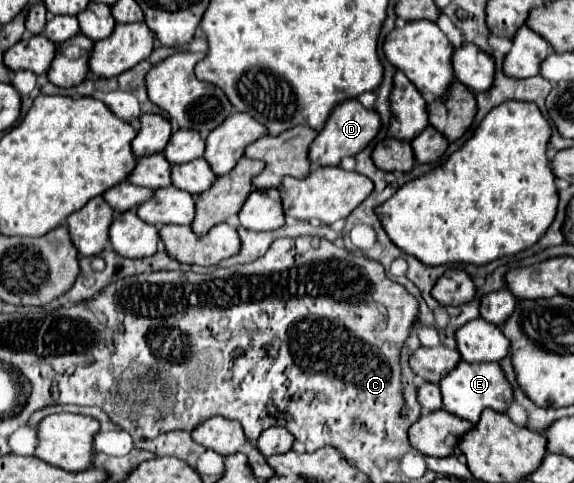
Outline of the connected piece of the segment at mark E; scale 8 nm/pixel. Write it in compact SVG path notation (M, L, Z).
M459 362L453 370L449 370L441 382L441 396L443 396L443 408L459 418L465 418L469 422L477 422L481 412L485 408L505 412L507 406L513 402L511 386L497 362Z

